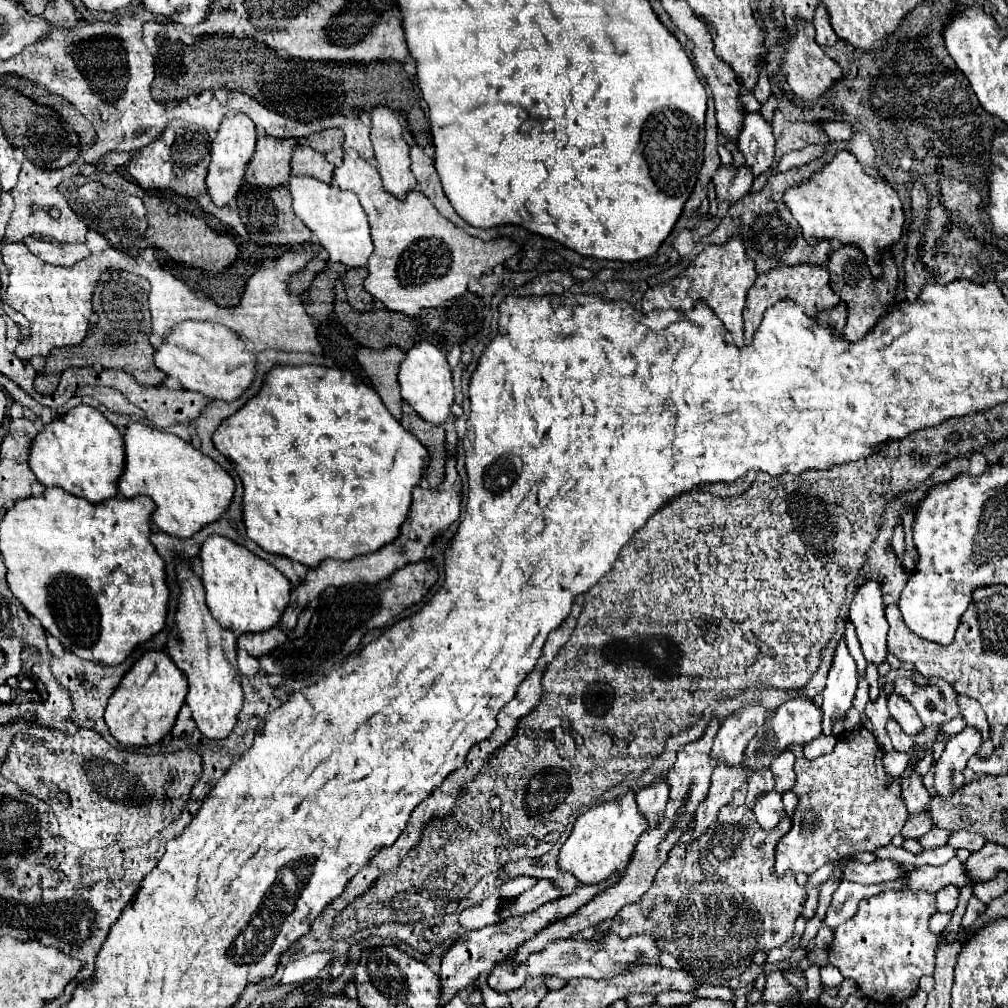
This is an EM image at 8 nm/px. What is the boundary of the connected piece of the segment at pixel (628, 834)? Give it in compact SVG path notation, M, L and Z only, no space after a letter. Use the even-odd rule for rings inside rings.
M628 792L606 804L600 804L598 808L590 808L576 818L570 838L560 848L558 870L572 874L580 884L596 886L608 880L612 874L622 872L626 868L640 834L646 830L648 830L648 824L638 814L634 792Z

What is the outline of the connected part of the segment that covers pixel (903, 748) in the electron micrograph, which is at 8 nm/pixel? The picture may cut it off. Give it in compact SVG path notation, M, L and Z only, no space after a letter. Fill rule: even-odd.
M888 720L886 730L888 730L888 736L890 736L890 740L892 740L894 750L898 750L898 752L906 752L906 754L912 754L912 750L914 750L914 740L908 738L908 736L902 732L902 728L898 726L898 722Z

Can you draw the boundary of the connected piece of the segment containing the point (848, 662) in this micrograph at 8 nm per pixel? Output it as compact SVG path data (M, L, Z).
M838 642L834 664L828 674L826 690L822 692L822 734L832 734L832 726L846 716L852 706L854 692L858 686L856 664L846 648L846 642Z

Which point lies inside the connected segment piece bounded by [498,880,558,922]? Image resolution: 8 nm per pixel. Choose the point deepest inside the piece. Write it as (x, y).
(541, 893)

